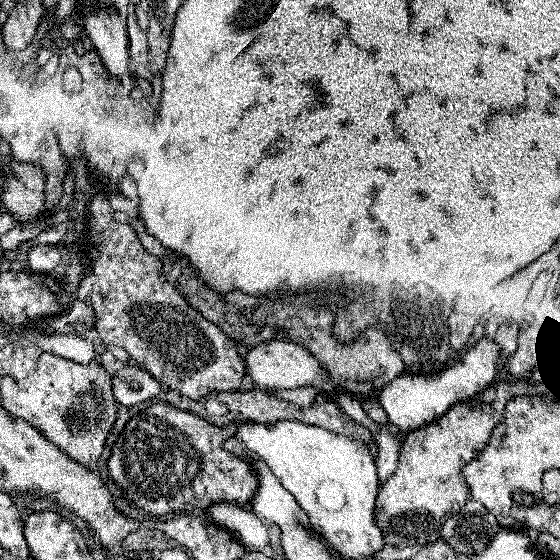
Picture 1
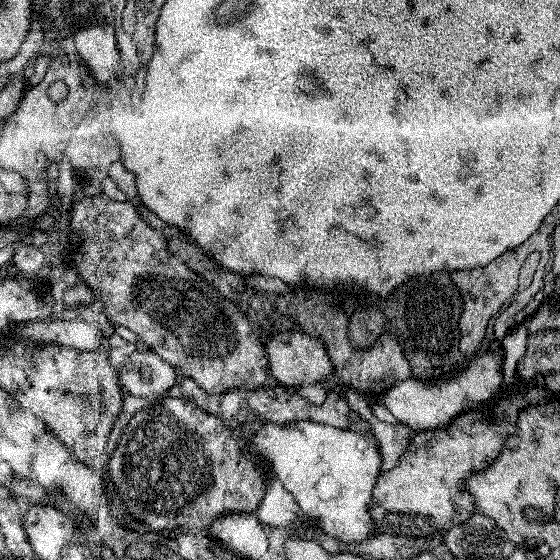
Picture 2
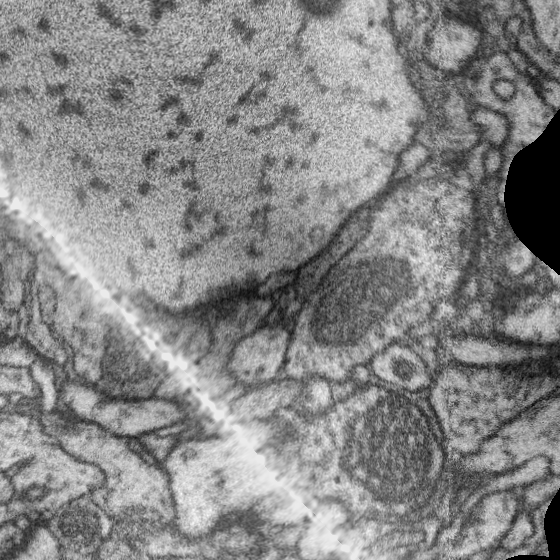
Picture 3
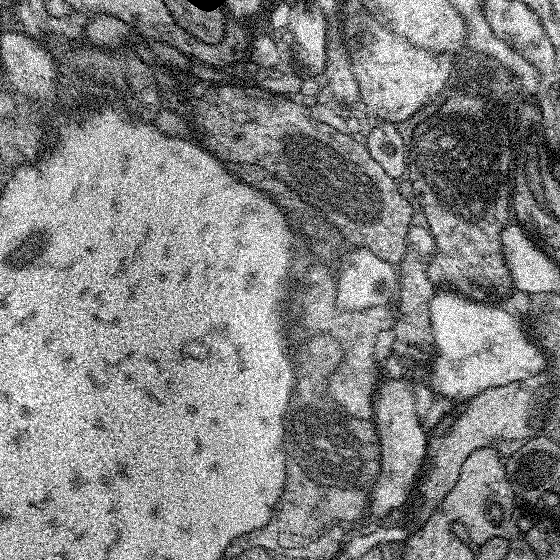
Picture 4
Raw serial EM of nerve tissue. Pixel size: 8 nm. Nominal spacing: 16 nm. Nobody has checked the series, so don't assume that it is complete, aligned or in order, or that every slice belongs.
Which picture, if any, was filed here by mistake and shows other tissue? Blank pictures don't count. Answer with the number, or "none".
none

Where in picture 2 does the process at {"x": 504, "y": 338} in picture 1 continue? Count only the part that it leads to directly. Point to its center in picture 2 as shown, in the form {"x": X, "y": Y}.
{"x": 513, "y": 344}

